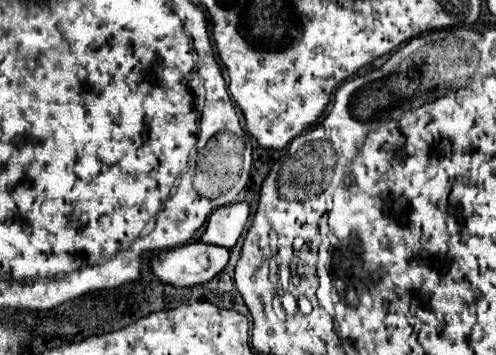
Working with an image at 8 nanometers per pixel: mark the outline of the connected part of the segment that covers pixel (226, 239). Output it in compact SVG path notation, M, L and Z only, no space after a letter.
M234 202L234 204L222 206L212 212L208 220L208 228L200 240L206 244L218 244L224 248L232 248L242 236L248 218L250 218L248 202Z

